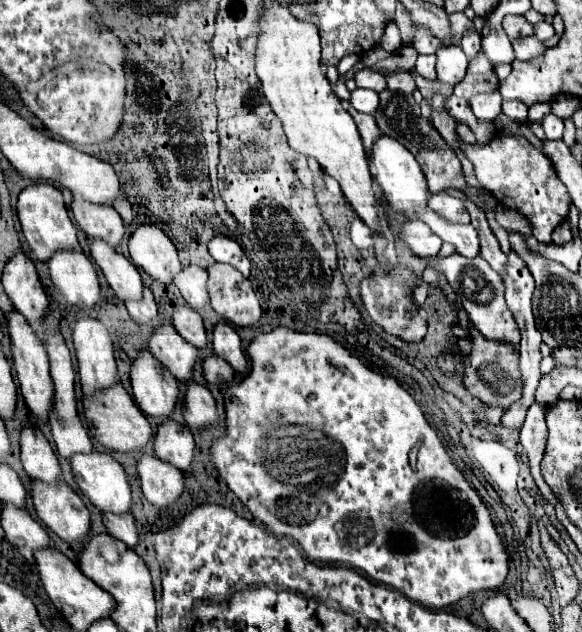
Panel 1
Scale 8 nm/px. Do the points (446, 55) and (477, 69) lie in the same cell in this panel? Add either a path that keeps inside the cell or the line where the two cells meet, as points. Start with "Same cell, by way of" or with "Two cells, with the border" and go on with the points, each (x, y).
Two cells, with the border (453, 87), (456, 86), (456, 84), (461, 83), (461, 81), (464, 79), (464, 76), (467, 72), (469, 61)

